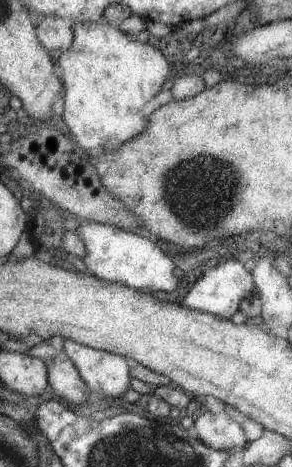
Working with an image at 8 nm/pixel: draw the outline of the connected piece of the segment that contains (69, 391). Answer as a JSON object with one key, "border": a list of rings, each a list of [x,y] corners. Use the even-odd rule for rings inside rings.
{"border":[[[38,343],[38,345],[30,347],[26,355],[40,359],[45,365],[47,384],[50,385],[50,389],[55,395],[68,400],[67,402],[85,404],[80,391],[86,385],[76,371],[76,367],[64,355],[63,349],[55,349],[50,343]]]}

